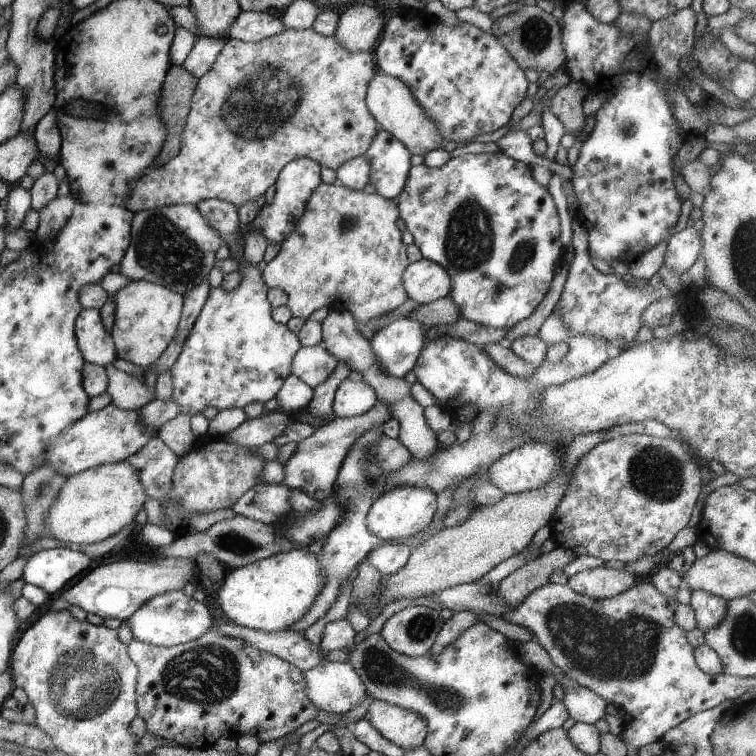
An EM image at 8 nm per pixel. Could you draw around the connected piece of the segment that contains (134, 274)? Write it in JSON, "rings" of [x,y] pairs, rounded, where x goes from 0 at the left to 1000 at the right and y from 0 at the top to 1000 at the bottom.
{"rings":[[[253,270],[184,279],[172,296],[173,320],[156,349],[157,361],[172,372],[197,373],[239,392],[275,365],[284,349],[284,332],[294,323],[290,310]]]}

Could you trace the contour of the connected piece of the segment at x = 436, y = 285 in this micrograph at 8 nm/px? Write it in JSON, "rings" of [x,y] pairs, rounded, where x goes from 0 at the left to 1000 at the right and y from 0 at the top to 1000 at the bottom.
{"rings":[[[562,341],[542,348],[530,362],[530,378],[538,394],[556,403],[591,392],[594,376],[591,360]]]}

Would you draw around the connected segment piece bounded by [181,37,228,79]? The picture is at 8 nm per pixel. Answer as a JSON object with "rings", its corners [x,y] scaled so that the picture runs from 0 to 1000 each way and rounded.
{"rings":[[[262,49],[258,60],[239,85],[242,93],[247,93],[247,98],[263,104],[276,94],[300,53],[302,50]]]}

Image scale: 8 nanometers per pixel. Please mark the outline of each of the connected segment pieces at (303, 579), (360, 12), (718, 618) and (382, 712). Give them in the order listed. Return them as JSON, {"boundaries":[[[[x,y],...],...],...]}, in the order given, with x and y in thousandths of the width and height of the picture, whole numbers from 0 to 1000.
{"boundaries":[[[[406,725],[366,730],[299,758],[287,786],[296,817],[306,824],[349,836],[380,832],[409,807],[414,791],[427,775],[417,731]]],[[[471,4],[459,8],[456,16],[447,21],[440,50],[462,71],[485,69],[497,60],[508,37],[513,19],[492,4]]],[[[915,780],[910,800],[917,806],[921,829],[931,836],[942,828],[948,828],[956,820],[962,798],[958,791],[935,782]]],[[[495,926],[480,948],[509,979],[528,989],[546,989],[561,983],[565,958],[557,944]]]]}

